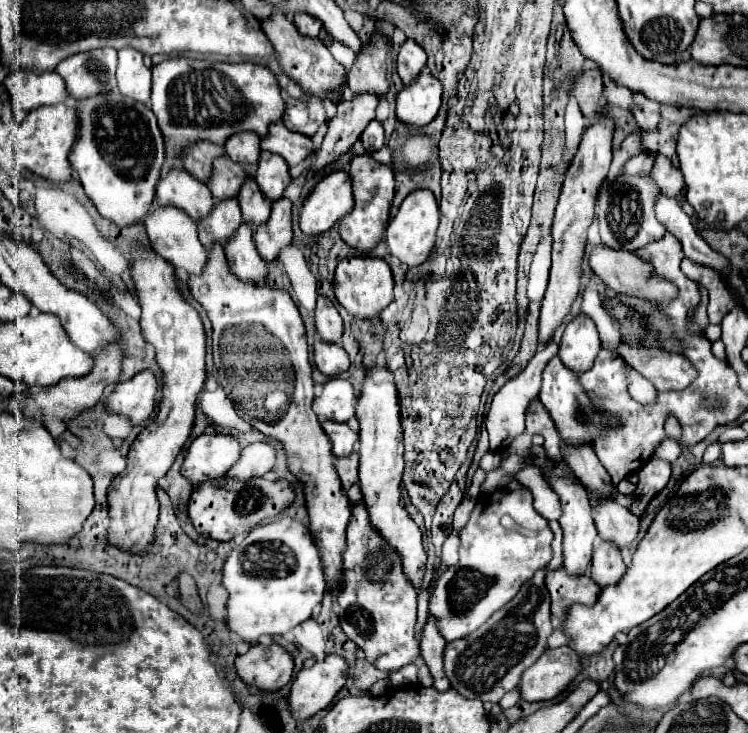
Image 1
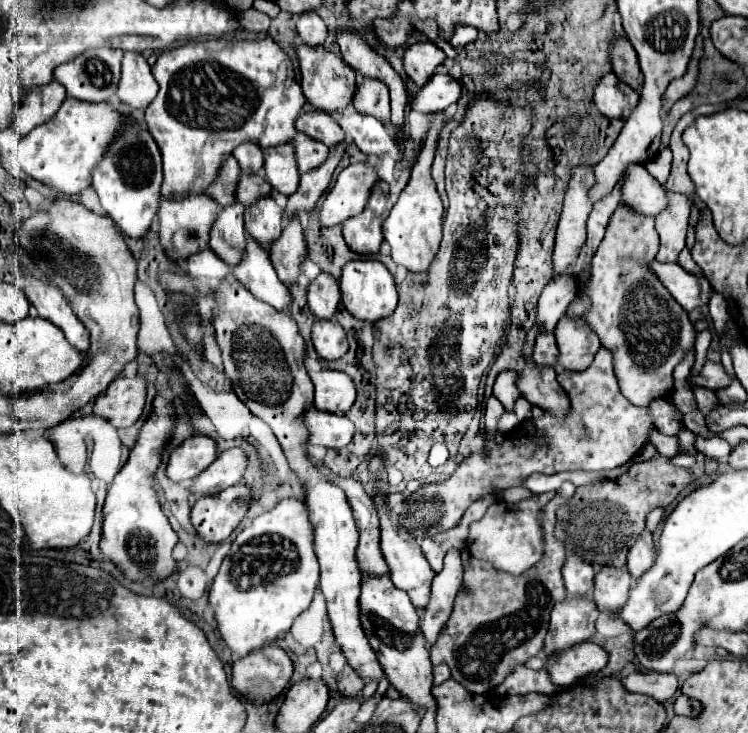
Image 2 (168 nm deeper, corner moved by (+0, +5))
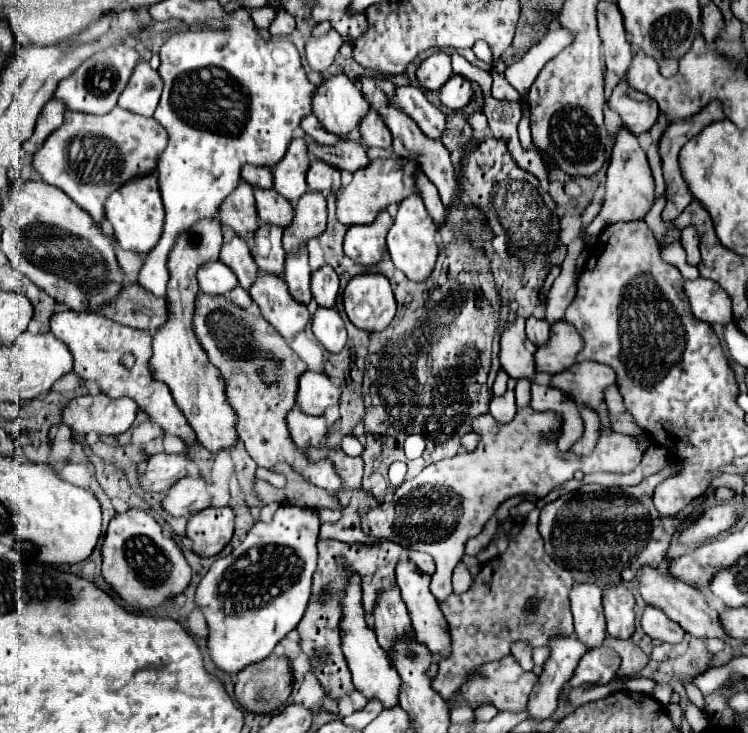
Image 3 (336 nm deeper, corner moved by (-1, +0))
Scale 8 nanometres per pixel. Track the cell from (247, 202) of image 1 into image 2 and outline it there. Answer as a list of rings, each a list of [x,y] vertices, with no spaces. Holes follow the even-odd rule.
[[[262,197],[244,211],[246,231],[260,245],[268,247],[282,231],[282,211],[272,197]]]

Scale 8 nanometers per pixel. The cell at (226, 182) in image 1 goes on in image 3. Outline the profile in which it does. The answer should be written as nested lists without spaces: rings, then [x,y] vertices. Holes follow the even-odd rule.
[[[255,190],[257,200],[257,212],[261,222],[265,224],[277,224],[281,228],[289,226],[293,222],[293,206],[289,200],[285,200],[279,192],[271,190]]]

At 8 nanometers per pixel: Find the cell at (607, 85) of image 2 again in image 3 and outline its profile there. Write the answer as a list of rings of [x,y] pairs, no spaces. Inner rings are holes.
[[[625,80],[615,86],[607,104],[621,116],[623,126],[627,126],[635,136],[639,136],[641,132],[649,132],[659,116],[657,102],[647,94],[631,88]]]

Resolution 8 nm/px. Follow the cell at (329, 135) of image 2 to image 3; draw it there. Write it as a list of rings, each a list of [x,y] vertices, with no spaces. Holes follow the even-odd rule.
[[[309,142],[309,156],[317,156],[319,160],[347,172],[357,172],[369,164],[365,148],[357,142],[337,142],[333,146]]]

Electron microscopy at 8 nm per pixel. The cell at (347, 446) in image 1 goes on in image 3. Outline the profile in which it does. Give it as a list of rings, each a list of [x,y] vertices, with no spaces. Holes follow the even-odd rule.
[[[293,408],[287,414],[287,426],[291,440],[297,448],[307,448],[307,446],[317,446],[323,442],[323,436],[327,434],[327,422],[323,416],[309,416],[303,414],[301,410]]]

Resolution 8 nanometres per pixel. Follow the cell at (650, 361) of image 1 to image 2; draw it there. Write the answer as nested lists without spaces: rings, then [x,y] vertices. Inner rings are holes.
[[[706,361],[700,369],[698,375],[690,375],[688,377],[690,385],[698,385],[698,387],[706,387],[706,389],[718,389],[718,387],[728,387],[730,385],[730,377],[724,373],[722,365]]]

